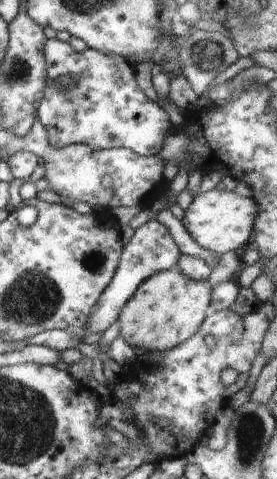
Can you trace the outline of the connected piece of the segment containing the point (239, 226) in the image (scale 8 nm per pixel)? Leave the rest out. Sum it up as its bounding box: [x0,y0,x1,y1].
[182,188,259,255]

